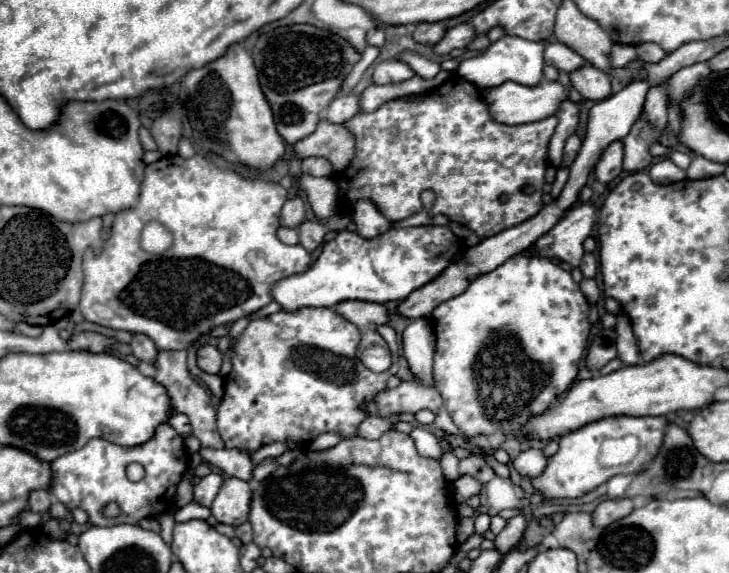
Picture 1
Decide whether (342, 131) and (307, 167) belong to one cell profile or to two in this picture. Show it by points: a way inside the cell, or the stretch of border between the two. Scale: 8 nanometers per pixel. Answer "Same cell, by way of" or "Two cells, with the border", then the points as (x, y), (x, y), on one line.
Two cells, with the border (301, 159), (311, 158), (312, 156), (327, 158), (332, 163), (332, 166), (335, 170), (335, 174)

